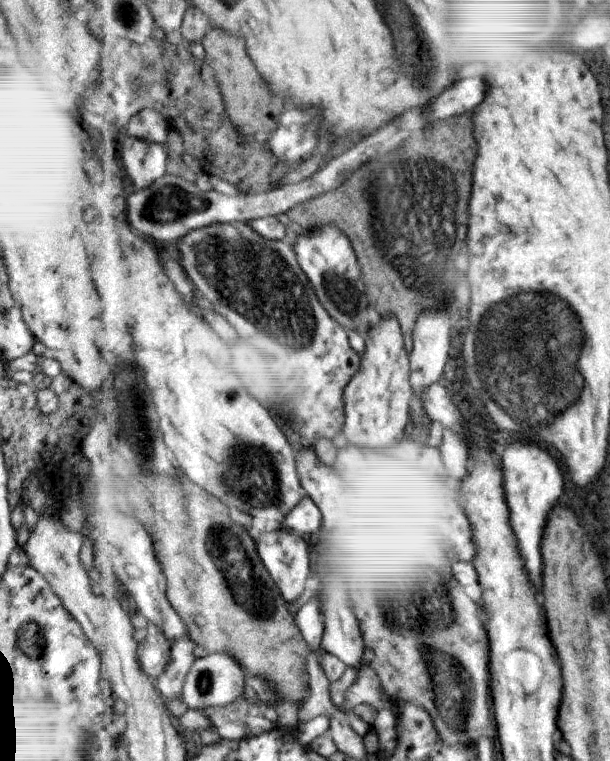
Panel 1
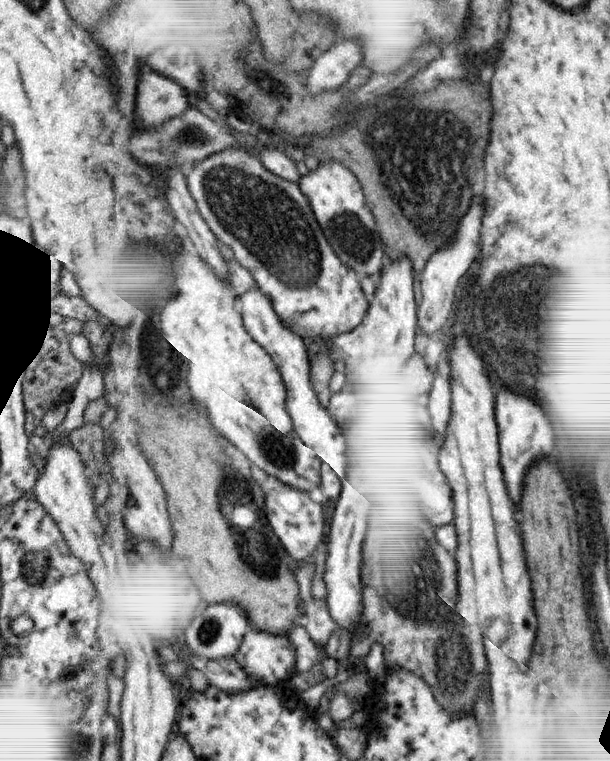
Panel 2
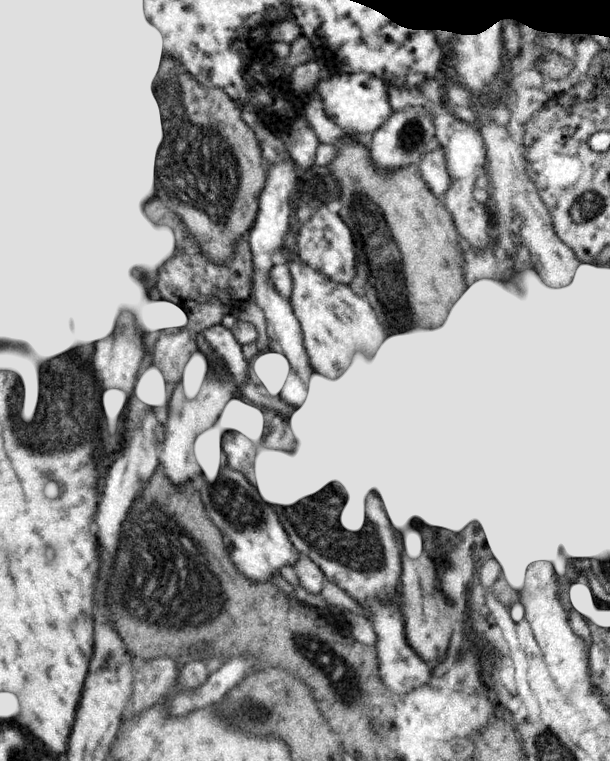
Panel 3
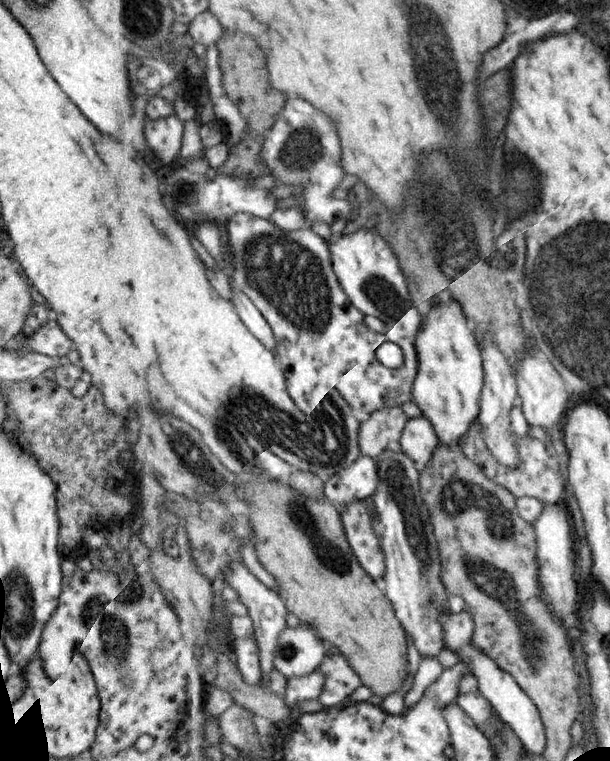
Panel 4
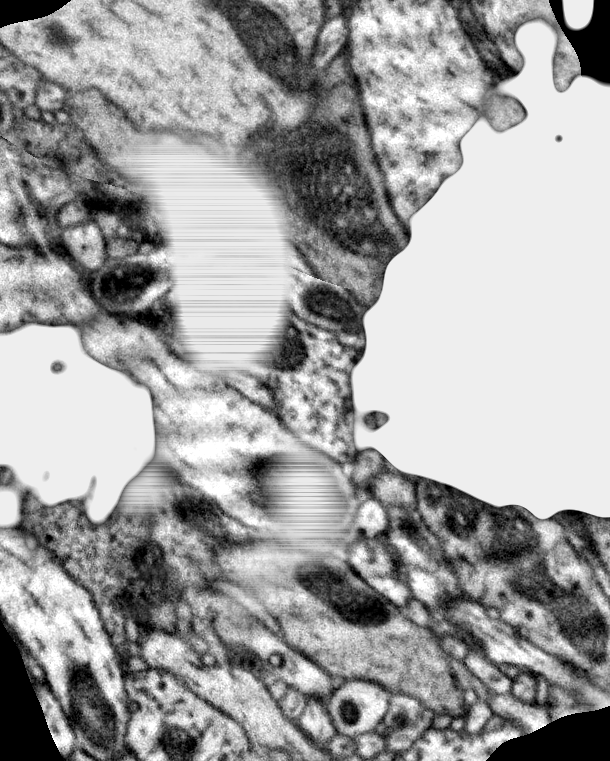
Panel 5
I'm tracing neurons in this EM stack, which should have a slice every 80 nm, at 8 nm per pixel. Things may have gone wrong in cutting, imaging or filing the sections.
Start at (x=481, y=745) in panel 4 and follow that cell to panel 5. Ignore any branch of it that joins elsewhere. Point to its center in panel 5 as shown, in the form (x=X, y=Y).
(x=535, y=716)

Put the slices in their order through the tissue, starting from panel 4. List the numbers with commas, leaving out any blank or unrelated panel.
4, 5, 1, 2, 3

